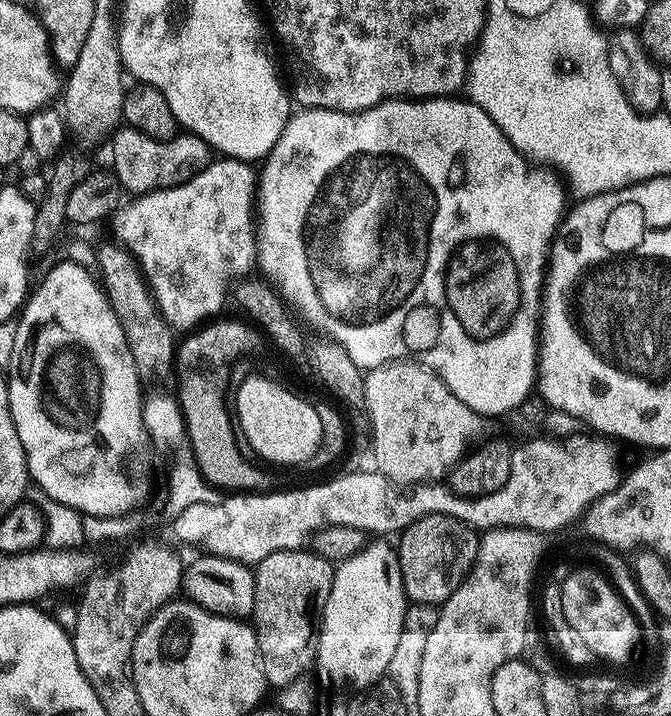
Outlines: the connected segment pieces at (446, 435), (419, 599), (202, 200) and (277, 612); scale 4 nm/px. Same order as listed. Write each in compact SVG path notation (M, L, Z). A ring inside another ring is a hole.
M411 359L394 360L390 364L383 364L377 368L367 369L364 377L364 405L368 410L368 420L372 423L372 452L376 455L375 467L386 478L390 478L393 484L426 484L429 482L440 482L447 477L448 473L452 471L452 467L459 462L461 458L469 451L470 443L468 439L476 432L476 420L478 421L477 413L470 410L470 406L466 406L466 402L462 402L457 398L447 386L441 382L435 374L432 373L431 368L424 367L423 364L417 364Z
M430 514L418 518L410 527L399 533L398 555L404 595L412 604L439 606L468 577L480 549L477 529L463 524L458 518L446 514Z
M216 158L205 166L201 172L194 174L194 178L190 178L186 183L179 184L173 188L163 188L161 192L147 192L137 195L123 206L116 209L114 213L114 221L116 220L115 236L129 252L135 256L140 264L141 270L144 271L144 278L148 282L148 287L152 290L152 296L156 299L156 305L160 308L160 312L164 316L165 322L174 330L180 328L188 328L184 330L192 330L197 326L203 325L209 318L215 317L216 312L224 304L224 295L226 297L230 292L230 281L228 276L235 275L236 278L245 277L251 273L258 264L258 224L254 219L254 201L258 196L258 172L247 160L233 160L231 158Z
M284 548L280 552L270 554L266 558L262 558L262 562L255 565L256 581L254 582L254 610L250 617L250 623L256 630L258 638L258 650L262 654L262 662L266 670L266 678L269 685L273 689L279 690L290 686L290 682L301 679L305 675L304 672L313 667L316 663L316 651L318 650L318 625L322 619L320 611L326 606L326 598L330 598L330 590L332 589L332 573L334 571L333 561L322 558L315 550L301 550L299 548Z

